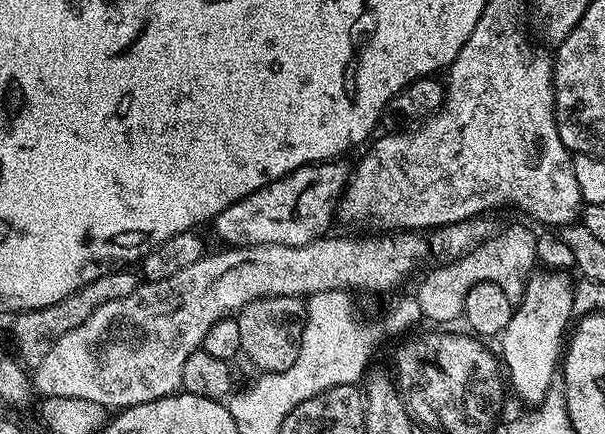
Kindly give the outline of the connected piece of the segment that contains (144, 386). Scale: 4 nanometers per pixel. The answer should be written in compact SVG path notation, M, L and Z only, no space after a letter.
M395 232L390 236L383 236L387 238L367 238L364 242L358 242L355 238L331 237L324 236L317 239L316 242L310 242L304 246L269 244L268 246L245 245L234 248L223 248L220 254L204 253L197 260L197 264L189 264L189 268L181 268L181 272L177 272L174 276L169 276L165 280L143 282L136 285L135 290L129 292L129 296L125 296L121 300L109 300L109 304L101 304L101 308L97 308L89 316L89 320L85 320L85 324L77 324L77 328L65 332L65 336L61 336L61 340L57 340L49 349L43 351L33 370L34 389L38 393L40 390L40 395L43 398L93 400L93 404L101 404L105 408L111 408L111 406L119 406L115 408L128 408L137 404L152 402L158 398L167 398L180 389L181 372L185 372L185 360L189 360L189 356L193 356L193 352L202 347L205 336L209 336L209 328L213 328L213 324L217 324L223 318L238 315L239 311L244 310L250 302L255 302L259 298L303 298L315 293L333 292L334 290L345 290L348 292L356 292L355 290L391 290L394 286L401 285L427 258L427 242L423 239L426 237L420 236L415 232Z

